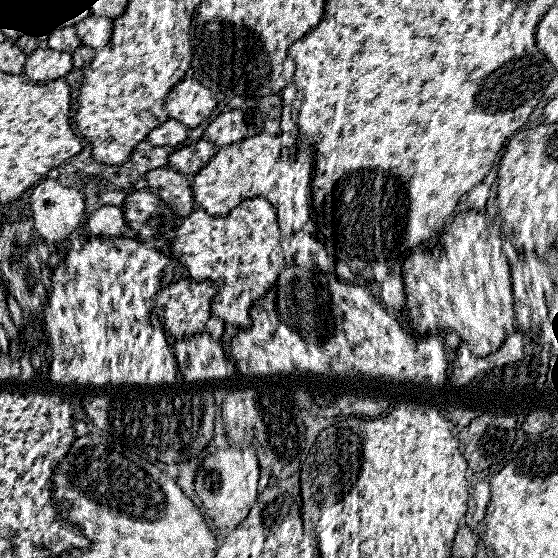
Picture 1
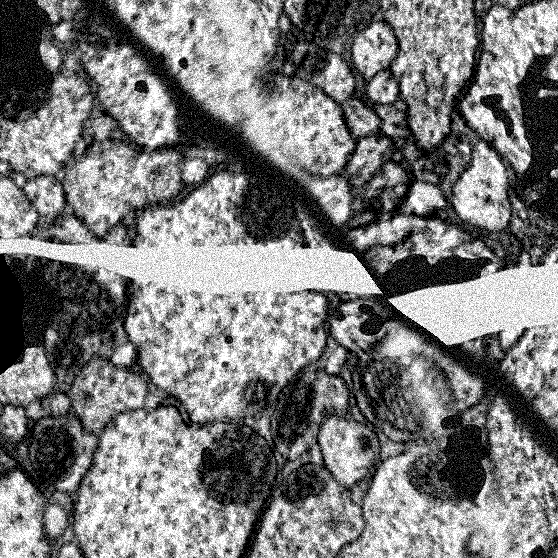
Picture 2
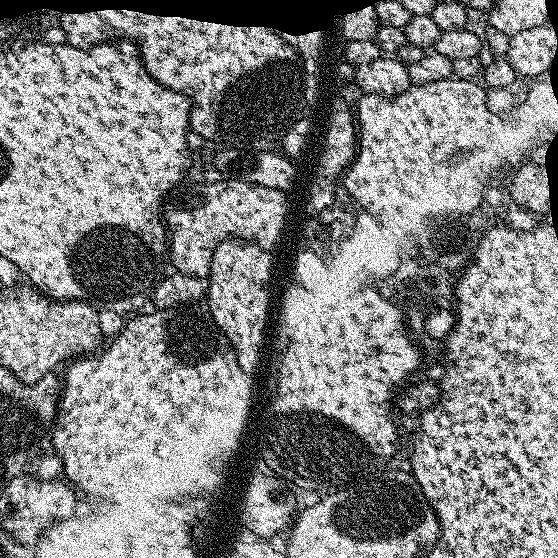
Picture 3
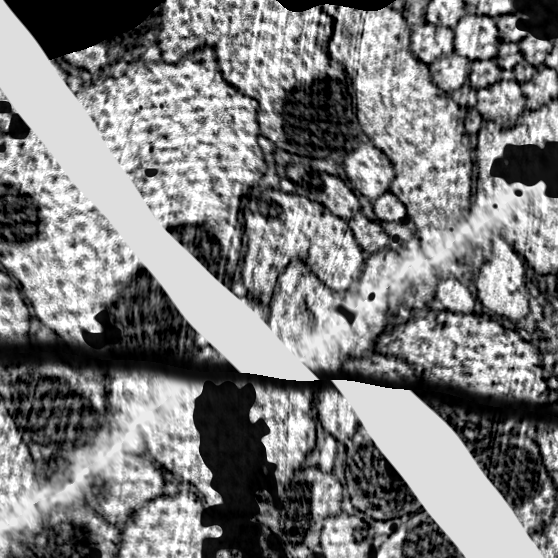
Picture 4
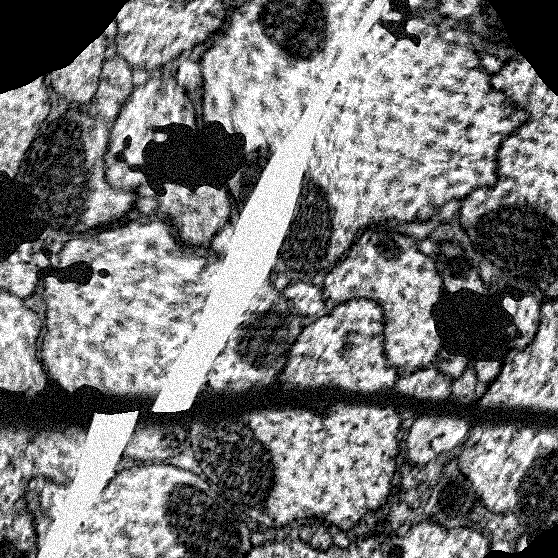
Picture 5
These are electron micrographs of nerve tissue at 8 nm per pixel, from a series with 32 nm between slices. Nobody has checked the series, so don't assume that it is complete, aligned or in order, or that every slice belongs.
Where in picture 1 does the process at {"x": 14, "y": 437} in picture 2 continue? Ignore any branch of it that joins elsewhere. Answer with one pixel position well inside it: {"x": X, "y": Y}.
{"x": 537, "y": 421}

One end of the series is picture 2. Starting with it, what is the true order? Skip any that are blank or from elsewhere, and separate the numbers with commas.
2, 3, 4, 5, 1

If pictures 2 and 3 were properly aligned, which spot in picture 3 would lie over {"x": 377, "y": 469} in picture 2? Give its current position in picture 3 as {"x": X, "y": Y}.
{"x": 296, "y": 520}

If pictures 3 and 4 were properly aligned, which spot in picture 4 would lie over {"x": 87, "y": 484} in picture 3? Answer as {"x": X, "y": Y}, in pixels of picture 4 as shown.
{"x": 171, "y": 466}

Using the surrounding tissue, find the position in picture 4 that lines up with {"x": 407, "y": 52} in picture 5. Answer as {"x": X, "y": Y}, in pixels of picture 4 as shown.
{"x": 117, "y": 104}

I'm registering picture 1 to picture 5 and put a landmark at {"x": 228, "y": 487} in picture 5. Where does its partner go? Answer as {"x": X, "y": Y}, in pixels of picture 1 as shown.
{"x": 136, "y": 439}

